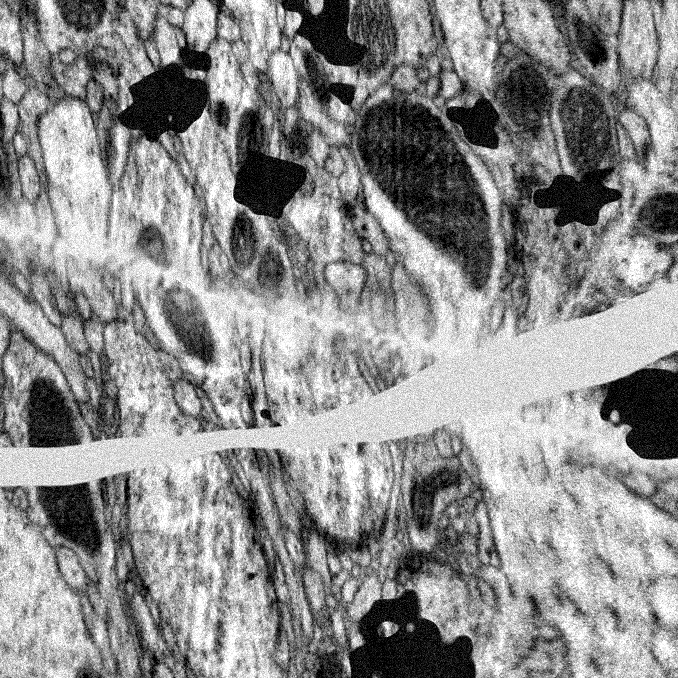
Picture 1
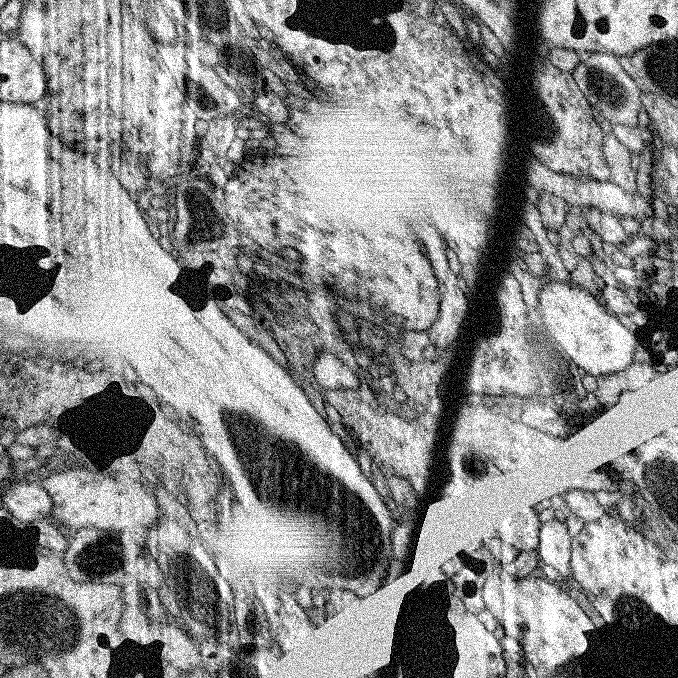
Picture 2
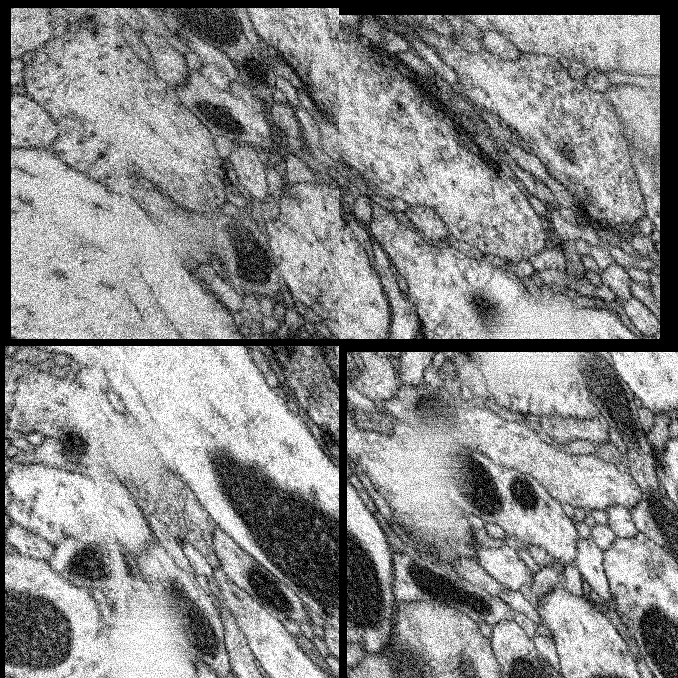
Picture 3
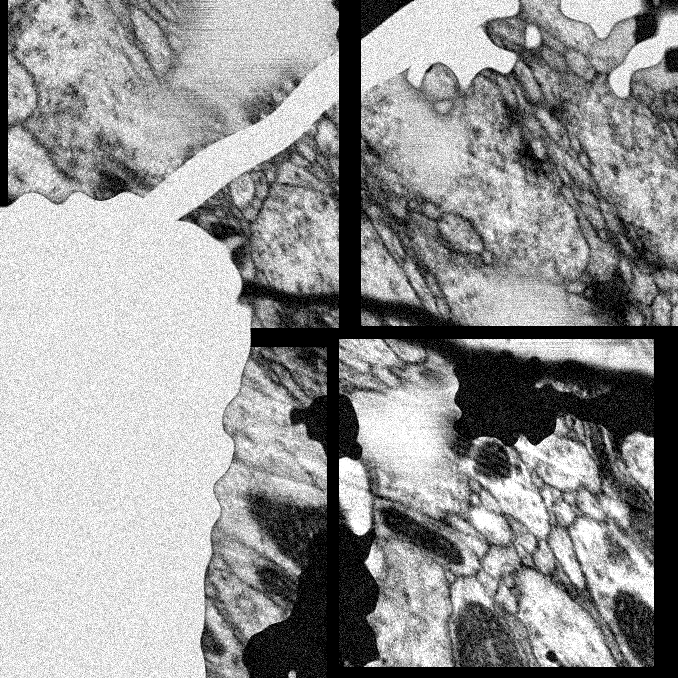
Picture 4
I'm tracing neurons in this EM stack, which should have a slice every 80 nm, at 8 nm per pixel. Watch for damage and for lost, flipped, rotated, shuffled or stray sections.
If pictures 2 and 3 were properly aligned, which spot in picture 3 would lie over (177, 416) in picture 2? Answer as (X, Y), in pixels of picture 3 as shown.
(149, 423)

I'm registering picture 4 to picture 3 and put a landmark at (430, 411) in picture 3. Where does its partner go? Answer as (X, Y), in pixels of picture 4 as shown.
(429, 377)

